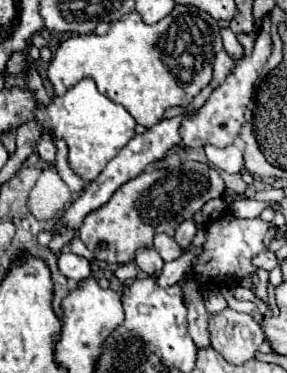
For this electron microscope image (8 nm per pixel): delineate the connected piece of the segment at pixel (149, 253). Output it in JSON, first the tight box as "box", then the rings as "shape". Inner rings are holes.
{"box":[135,248,165,278],"shape":[[[147,248],[139,250],[135,262],[137,262],[137,266],[139,266],[147,276],[153,276],[153,278],[161,274],[163,264],[165,264],[165,262],[161,260],[161,256],[159,256],[153,248],[151,248],[151,250],[147,250]]]}

